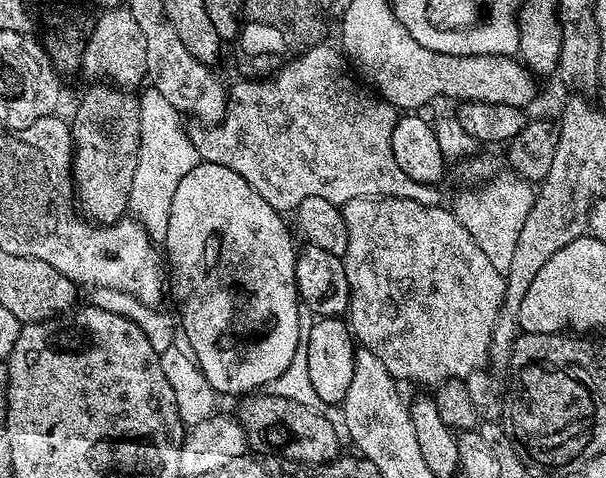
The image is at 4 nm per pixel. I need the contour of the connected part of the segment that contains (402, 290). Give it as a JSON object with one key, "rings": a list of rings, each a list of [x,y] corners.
{"rings":[[[363,196],[357,200],[348,200],[342,205],[346,230],[348,231],[348,245],[346,254],[342,257],[346,278],[348,279],[348,310],[347,319],[353,337],[363,347],[370,349],[378,358],[382,358],[382,366],[390,370],[397,381],[418,380],[422,384],[439,386],[445,380],[463,380],[476,368],[483,368],[489,363],[490,334],[494,334],[494,322],[498,318],[498,310],[504,301],[504,273],[494,268],[493,263],[486,258],[478,242],[455,219],[453,213],[444,208],[423,208],[419,199],[397,200],[394,196],[383,198],[369,198]]]}

